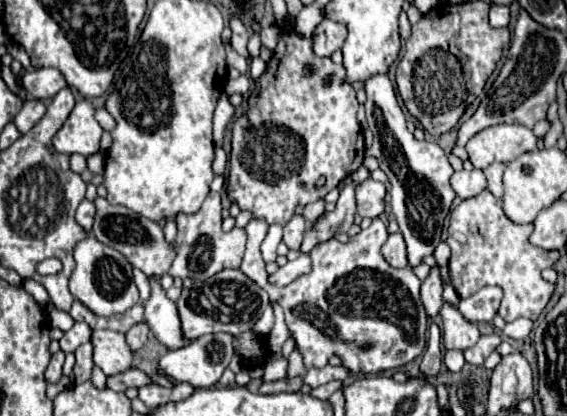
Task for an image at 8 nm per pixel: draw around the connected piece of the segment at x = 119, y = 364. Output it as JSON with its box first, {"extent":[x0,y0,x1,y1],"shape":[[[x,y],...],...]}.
{"extent":[91,329,131,375],"shape":[[[95,329],[91,333],[93,359],[105,375],[115,375],[131,367],[131,351],[125,343],[125,335],[111,329]]]}

